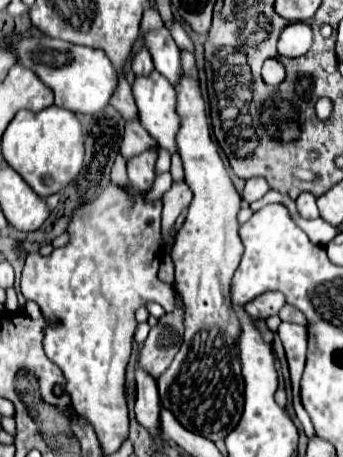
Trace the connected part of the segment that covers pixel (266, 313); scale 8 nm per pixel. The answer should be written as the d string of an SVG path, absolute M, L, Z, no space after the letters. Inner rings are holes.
M270 291L270 293L264 293L264 295L256 297L254 301L246 303L244 311L250 315L250 319L258 321L258 319L268 319L272 315L278 315L278 311L282 309L284 303L286 303L286 299L282 293Z

